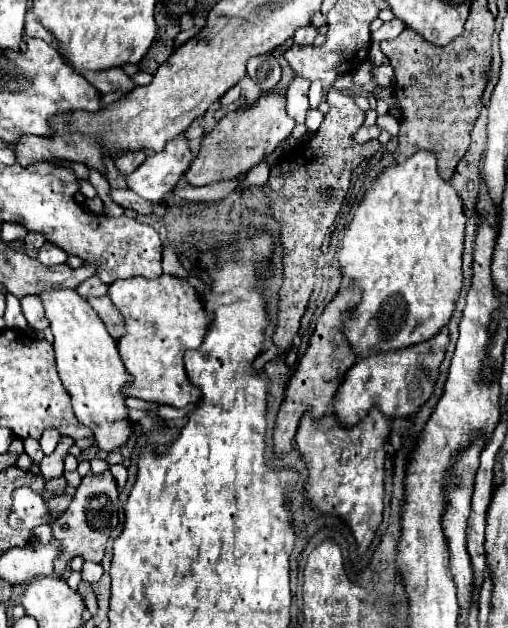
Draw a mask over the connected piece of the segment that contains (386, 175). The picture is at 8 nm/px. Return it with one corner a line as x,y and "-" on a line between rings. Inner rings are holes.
418,151
406,163
386,167
366,189
338,253
342,275
354,279
364,291
354,313
344,319
346,337
360,357
366,357
372,349
390,351
422,343
450,321
462,287
460,267
466,225
462,207
456,189
438,175
434,151

